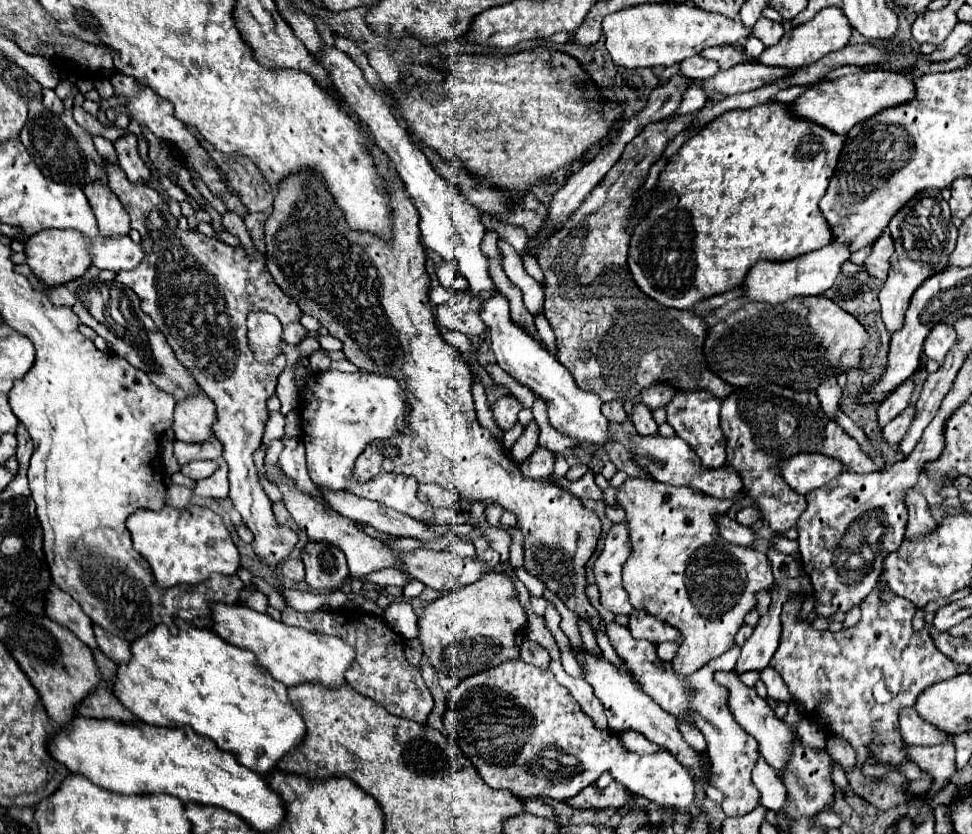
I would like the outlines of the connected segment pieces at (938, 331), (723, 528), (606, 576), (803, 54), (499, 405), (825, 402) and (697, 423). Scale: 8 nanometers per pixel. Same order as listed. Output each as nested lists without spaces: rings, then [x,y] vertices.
[[[938,323],[928,333],[928,337],[924,341],[924,347],[922,347],[922,353],[928,359],[934,359],[936,363],[942,363],[946,353],[948,353],[948,349],[954,345],[954,341],[956,341],[954,327],[948,325],[948,323]]]
[[[722,517],[722,519],[718,521],[718,525],[720,525],[720,535],[722,535],[728,543],[750,547],[750,545],[756,541],[756,533],[754,533],[750,527],[738,525],[738,521],[734,521],[734,519],[730,519],[730,517]]]
[[[626,521],[612,525],[604,539],[604,551],[594,561],[594,577],[600,589],[600,603],[612,613],[630,615],[634,609],[622,587],[622,565],[630,557],[630,539]]]
[[[826,7],[820,13],[816,13],[816,17],[812,21],[786,31],[784,37],[780,39],[780,43],[772,45],[772,47],[766,47],[756,61],[762,63],[762,65],[768,65],[768,67],[800,69],[804,65],[810,65],[810,63],[822,59],[824,55],[828,55],[832,51],[842,49],[848,43],[850,33],[852,33],[852,27],[850,27],[846,15],[842,13],[842,9],[838,9],[838,7]]]
[[[504,395],[504,397],[500,397],[500,399],[492,405],[494,421],[496,421],[504,431],[508,431],[508,429],[516,423],[520,409],[522,409],[522,405],[520,405],[512,395]]]
[[[828,377],[826,381],[822,381],[822,385],[818,385],[816,393],[818,393],[818,399],[820,399],[826,415],[834,419],[834,411],[838,411],[838,401],[840,401],[840,395],[842,395],[842,389],[836,383],[836,379]]]
[[[706,391],[676,393],[666,403],[666,413],[668,413],[670,427],[676,431],[680,439],[684,439],[694,449],[694,453],[700,457],[706,469],[716,469],[726,463],[726,439],[722,437],[722,429],[720,429],[720,399],[718,397]]]

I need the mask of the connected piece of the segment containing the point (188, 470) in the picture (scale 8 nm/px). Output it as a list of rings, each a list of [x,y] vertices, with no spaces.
[[[190,461],[190,463],[182,465],[180,473],[184,473],[186,477],[190,477],[194,481],[200,481],[200,479],[210,477],[216,469],[218,469],[216,461]]]

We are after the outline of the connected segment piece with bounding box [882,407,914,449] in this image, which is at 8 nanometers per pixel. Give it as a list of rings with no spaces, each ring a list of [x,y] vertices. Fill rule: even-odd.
[[[906,407],[894,421],[890,421],[884,429],[882,429],[882,439],[892,447],[896,449],[900,439],[904,437],[904,433],[908,431],[908,427],[912,425],[912,419],[914,419],[914,407]]]

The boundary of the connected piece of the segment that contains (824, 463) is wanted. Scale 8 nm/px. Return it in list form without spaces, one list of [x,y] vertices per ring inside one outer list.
[[[800,453],[798,457],[782,461],[782,479],[800,495],[808,495],[820,485],[826,485],[842,471],[844,465],[838,459],[830,459],[820,453]]]

